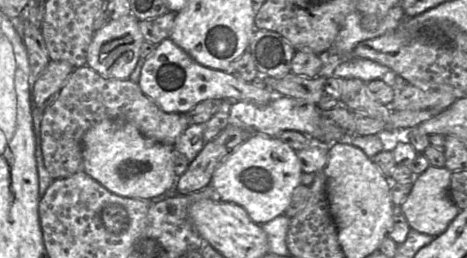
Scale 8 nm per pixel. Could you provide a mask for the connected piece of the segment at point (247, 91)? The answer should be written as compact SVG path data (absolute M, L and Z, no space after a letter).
M170 38L164 39L145 59L138 85L143 93L167 113L186 113L198 103L208 99L245 101L266 105L275 97L261 81L246 83L232 74L203 66L196 62Z

